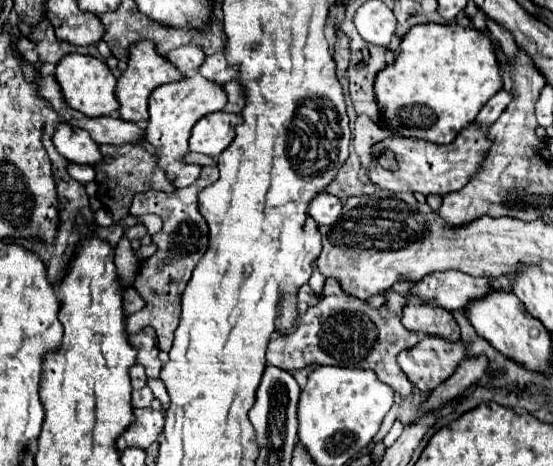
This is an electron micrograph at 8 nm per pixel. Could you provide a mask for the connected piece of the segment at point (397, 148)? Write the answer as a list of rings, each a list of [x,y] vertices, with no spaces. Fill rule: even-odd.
[[[473,125],[465,127],[465,131],[461,131],[461,135],[457,135],[457,139],[447,145],[437,145],[437,143],[433,145],[423,139],[389,137],[389,139],[383,139],[381,143],[373,145],[367,177],[375,187],[391,191],[391,193],[413,191],[413,193],[423,193],[425,197],[427,195],[447,195],[447,193],[459,191],[461,187],[467,185],[471,175],[483,163],[487,149],[489,149],[489,141],[487,141],[485,133]],[[385,149],[393,151],[393,155],[395,155],[395,161],[397,161],[395,171],[383,169],[377,161]]]

